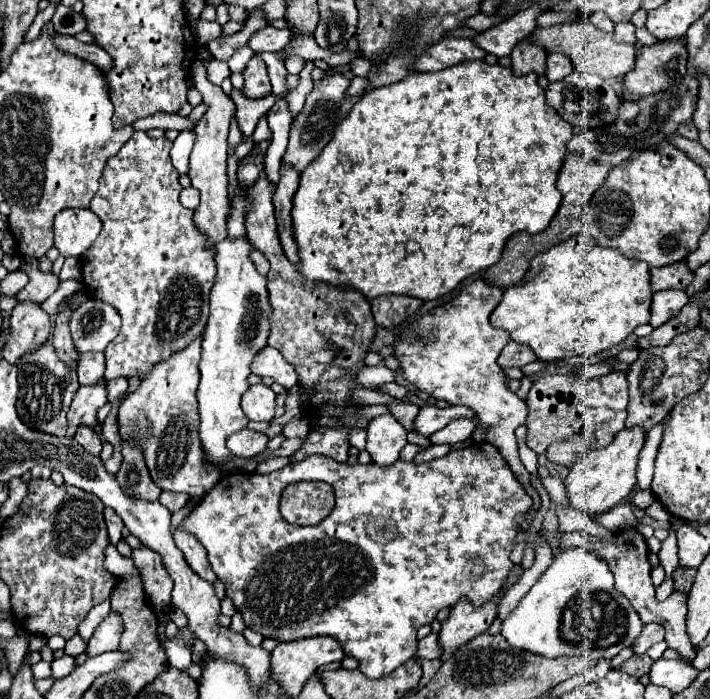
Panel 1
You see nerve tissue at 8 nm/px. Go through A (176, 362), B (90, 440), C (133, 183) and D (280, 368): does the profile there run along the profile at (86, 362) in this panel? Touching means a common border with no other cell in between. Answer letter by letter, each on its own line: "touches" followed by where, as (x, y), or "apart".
A: apart
B: apart
C: touches (105, 365)
D: apart

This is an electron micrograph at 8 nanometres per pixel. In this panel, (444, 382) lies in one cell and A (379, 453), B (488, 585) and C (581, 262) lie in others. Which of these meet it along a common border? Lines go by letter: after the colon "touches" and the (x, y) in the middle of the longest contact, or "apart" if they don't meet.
A: apart
B: touches (506, 461)
C: touches (491, 313)

